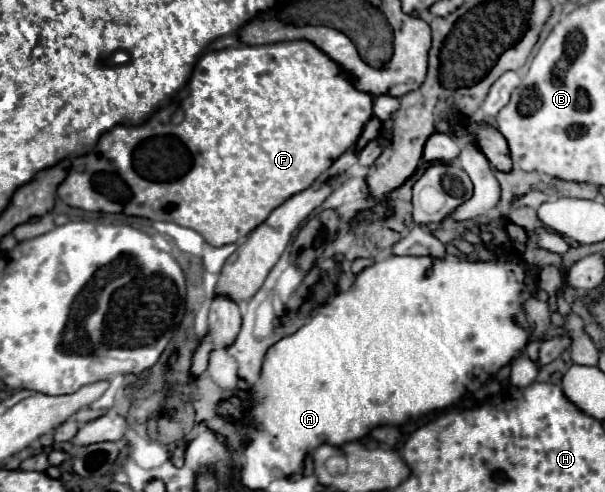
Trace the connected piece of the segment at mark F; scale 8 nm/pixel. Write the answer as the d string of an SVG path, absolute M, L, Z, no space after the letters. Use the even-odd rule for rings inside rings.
M307 40L277 42L277 44L265 44L265 46L237 46L237 48L207 52L195 64L187 86L173 96L173 100L167 108L157 110L141 126L115 126L111 132L103 134L99 144L87 156L79 158L79 164L69 170L67 178L63 180L63 184L57 190L57 196L69 206L89 210L89 212L115 212L115 214L127 214L127 216L141 216L141 218L149 218L149 220L175 222L179 226L197 230L213 246L225 246L225 244L237 242L239 238L245 238L283 200L287 200L295 192L309 188L319 178L319 174L323 174L333 164L333 160L337 156L341 156L347 148L351 148L351 144L357 142L357 138L361 136L363 126L371 118L371 114L373 114L371 96L355 90L351 86L351 82L345 78L345 74L339 70L339 66Z

